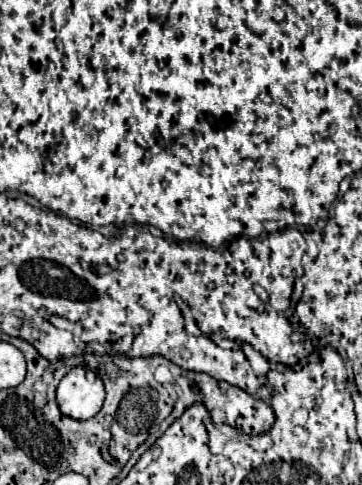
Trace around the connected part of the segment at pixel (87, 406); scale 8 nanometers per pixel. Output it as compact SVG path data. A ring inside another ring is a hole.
M74 367L64 375L56 389L58 407L66 417L90 419L104 403L104 385L98 375L90 377L88 367Z

